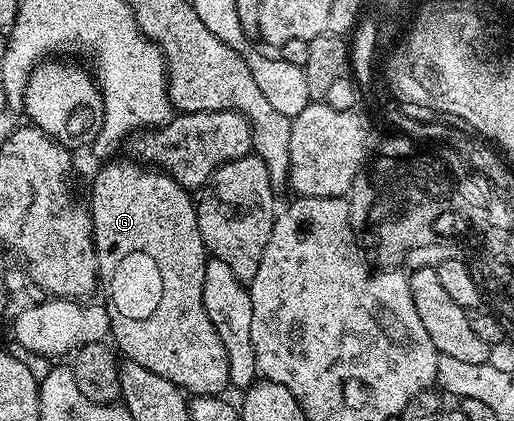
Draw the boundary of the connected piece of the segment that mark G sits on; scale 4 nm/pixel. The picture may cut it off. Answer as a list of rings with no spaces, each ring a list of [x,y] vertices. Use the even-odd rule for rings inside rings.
[[[117,160],[114,164],[105,164],[97,172],[93,180],[93,189],[89,192],[87,209],[93,223],[93,246],[96,252],[97,271],[102,277],[109,276],[109,285],[105,288],[103,303],[110,316],[110,333],[112,343],[116,351],[126,360],[134,360],[141,366],[145,366],[154,374],[169,379],[178,388],[186,393],[196,396],[218,396],[230,387],[229,363],[227,362],[227,350],[223,350],[223,342],[219,342],[219,334],[215,326],[211,326],[211,318],[207,318],[207,310],[203,306],[203,278],[205,277],[205,262],[207,249],[203,238],[199,234],[197,225],[197,205],[191,192],[174,181],[166,172],[154,170],[141,162],[129,160]]]

